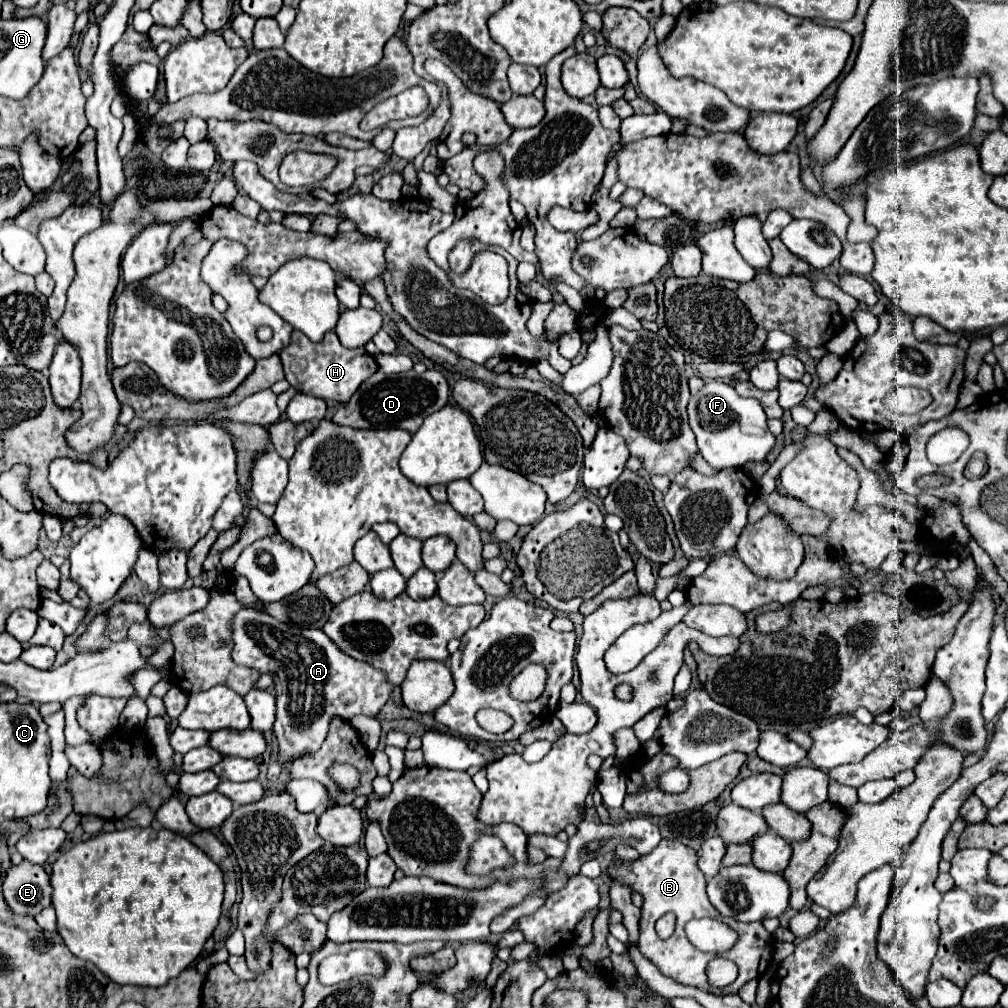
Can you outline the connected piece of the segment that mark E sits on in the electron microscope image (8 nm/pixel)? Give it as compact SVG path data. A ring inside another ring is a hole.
M22 861L4 879L4 899L18 915L36 915L50 905L52 887L42 865Z

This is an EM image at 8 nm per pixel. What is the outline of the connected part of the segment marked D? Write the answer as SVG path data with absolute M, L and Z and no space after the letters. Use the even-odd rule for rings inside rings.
M428 369L424 373L406 371L406 373L374 373L366 379L360 389L354 393L348 405L340 407L332 421L338 425L350 425L356 429L390 429L400 427L410 433L416 433L424 417L442 409L448 401L448 381L440 371Z

